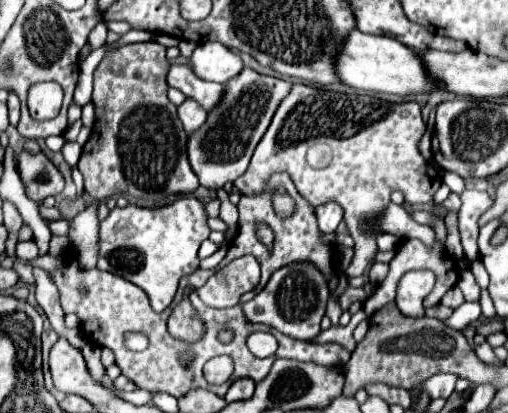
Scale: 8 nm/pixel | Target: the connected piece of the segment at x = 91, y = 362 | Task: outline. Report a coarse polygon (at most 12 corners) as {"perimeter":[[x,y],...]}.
{"perimeter":[[86,344],[82,354],[96,382],[102,382],[104,366],[100,348]]}

